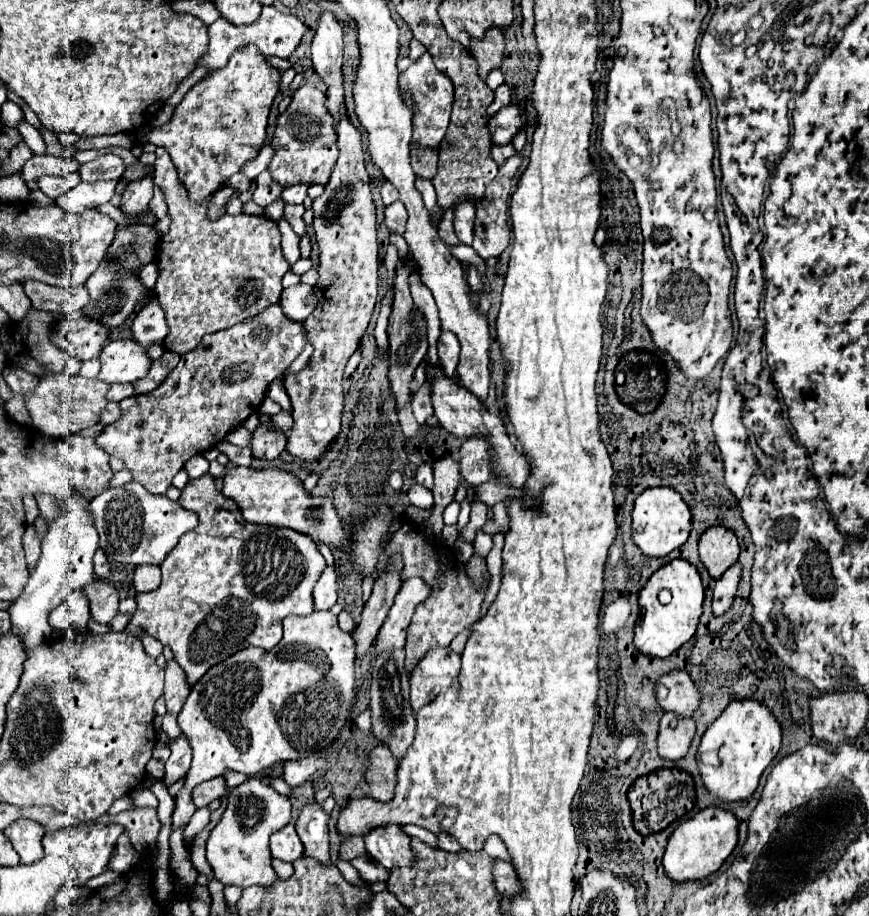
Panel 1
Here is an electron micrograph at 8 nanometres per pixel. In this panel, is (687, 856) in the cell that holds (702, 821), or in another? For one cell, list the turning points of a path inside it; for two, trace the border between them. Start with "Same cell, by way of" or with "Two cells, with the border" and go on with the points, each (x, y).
Same cell, by way of (696, 839)

